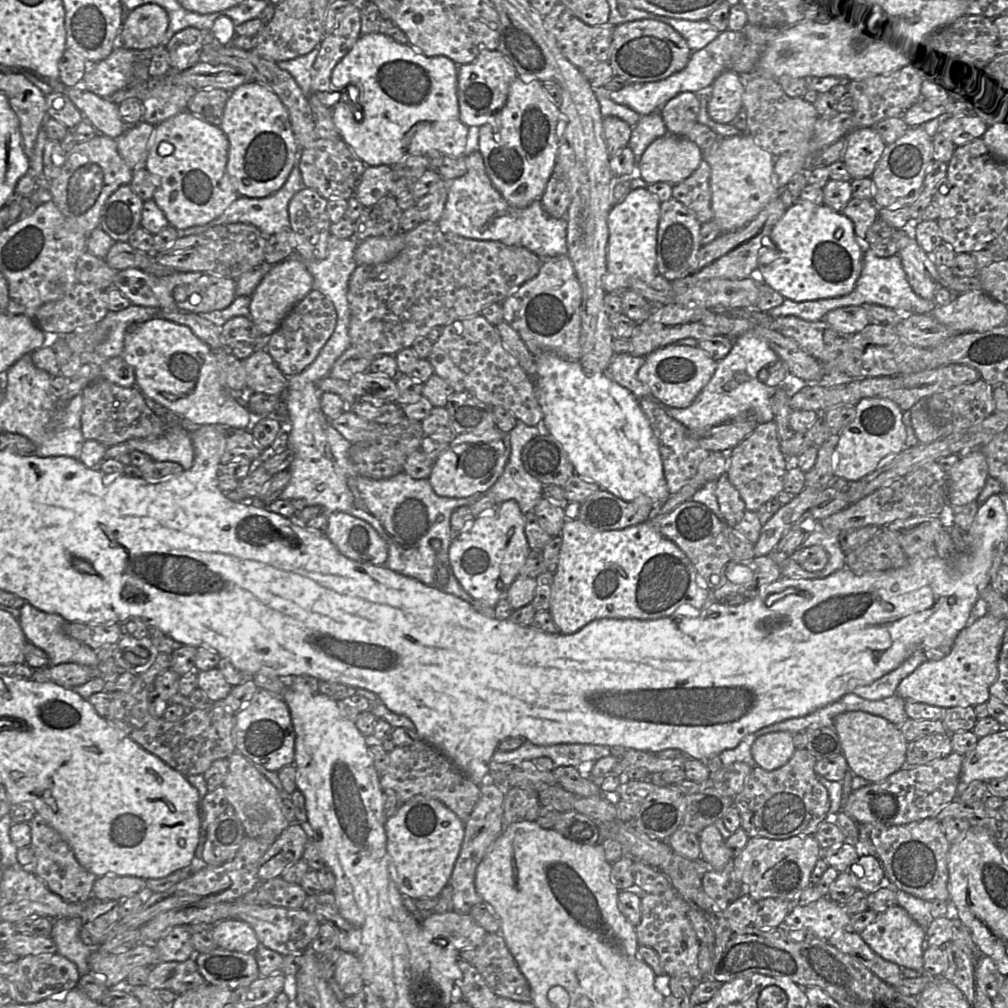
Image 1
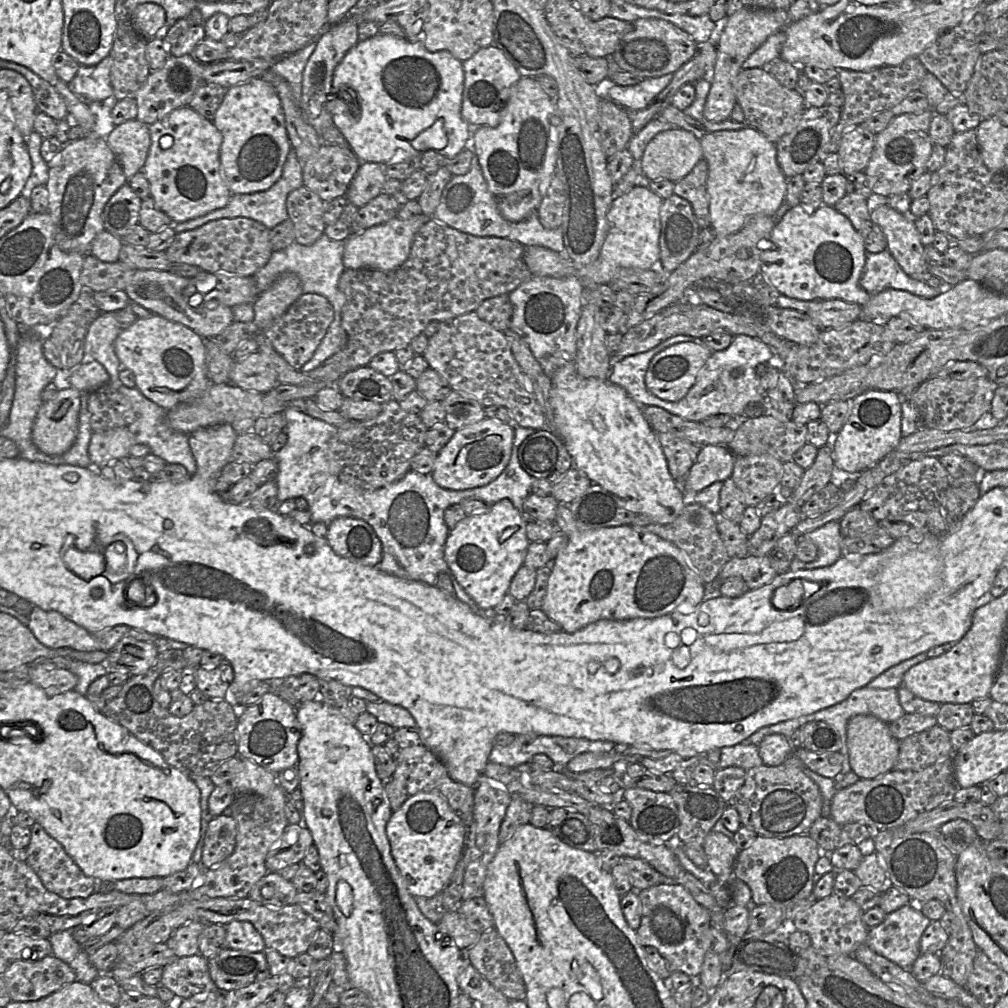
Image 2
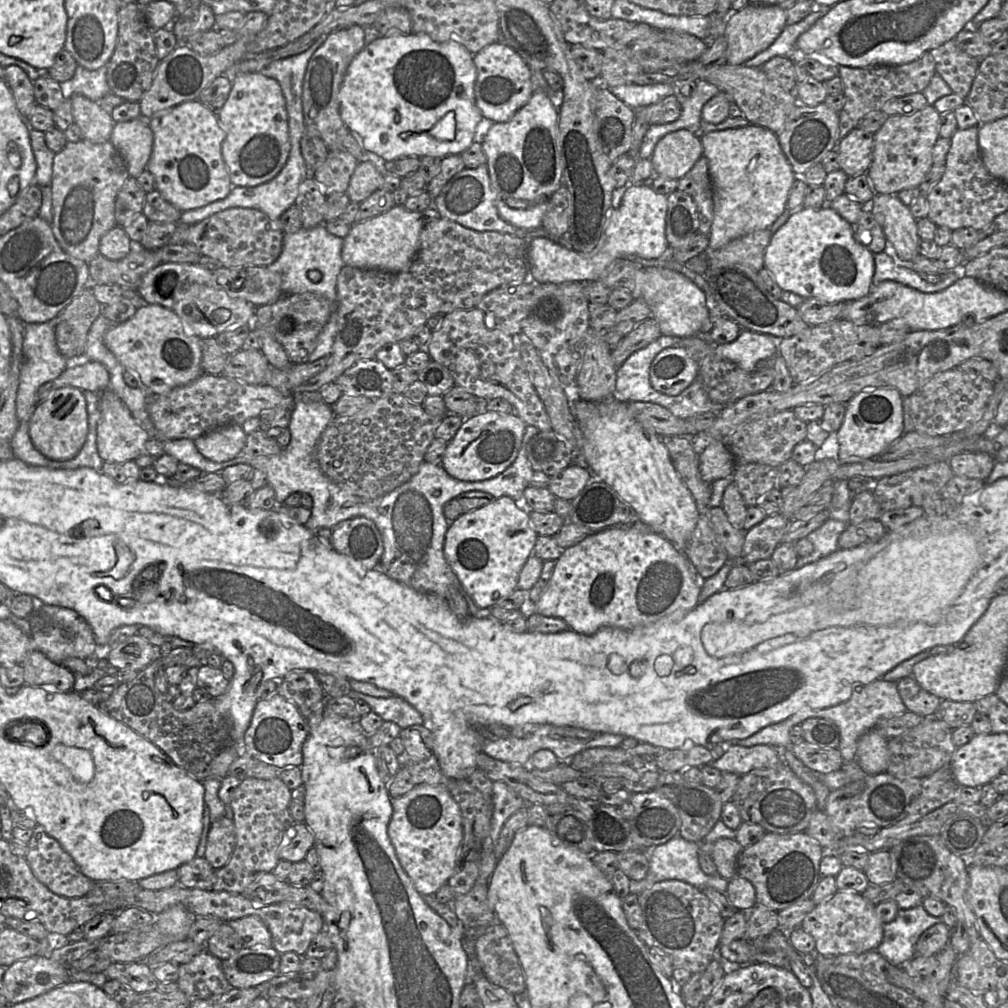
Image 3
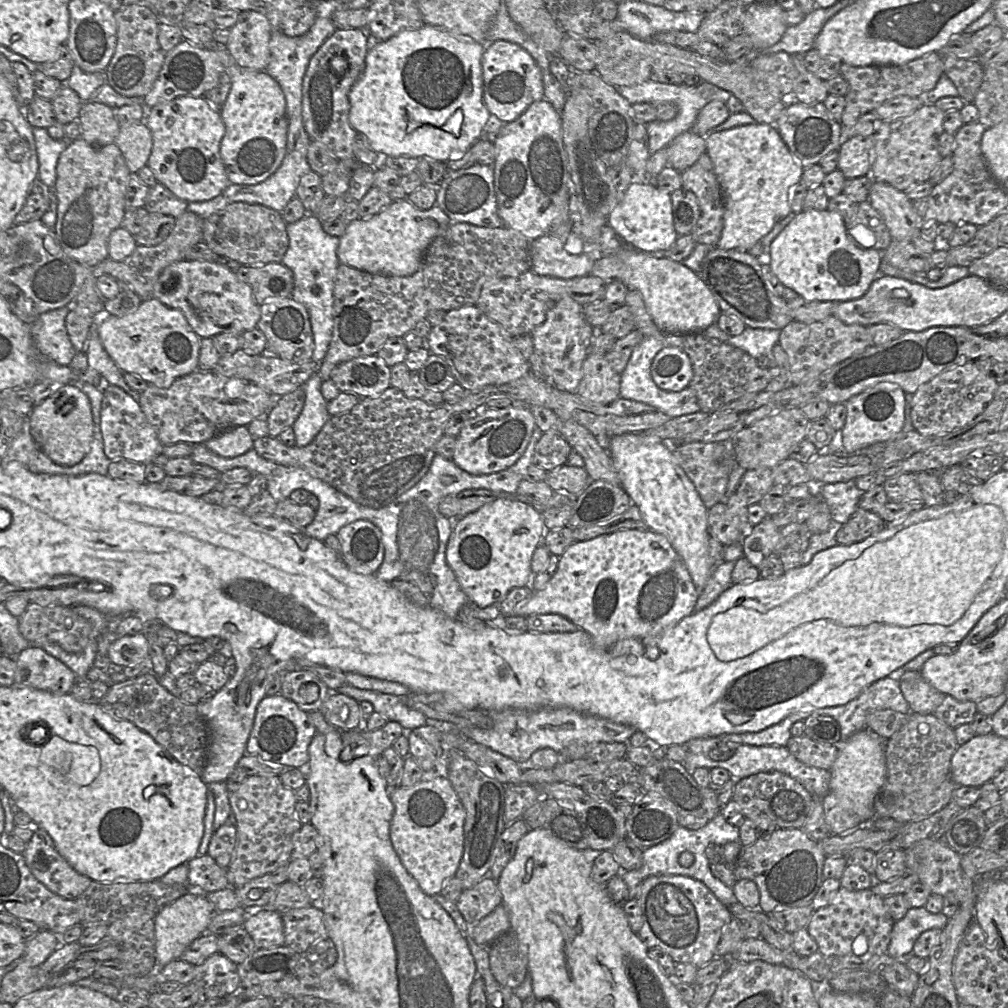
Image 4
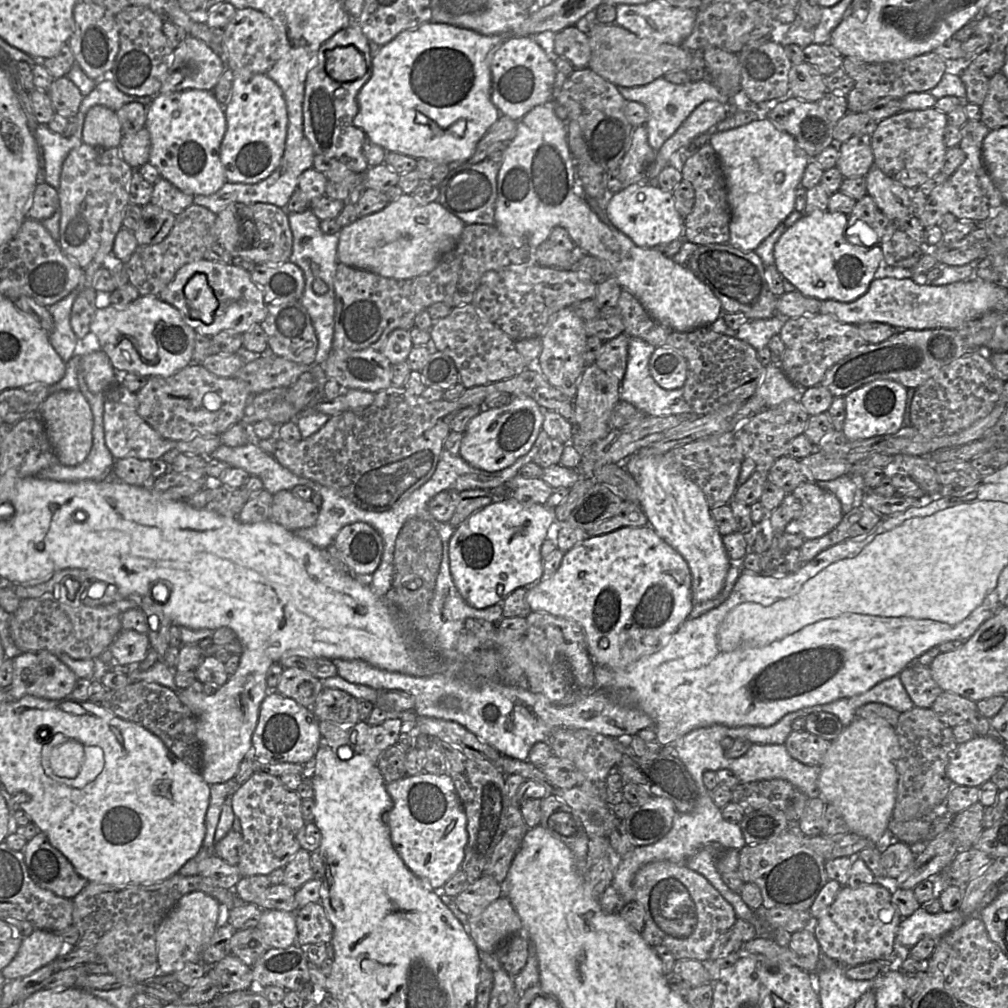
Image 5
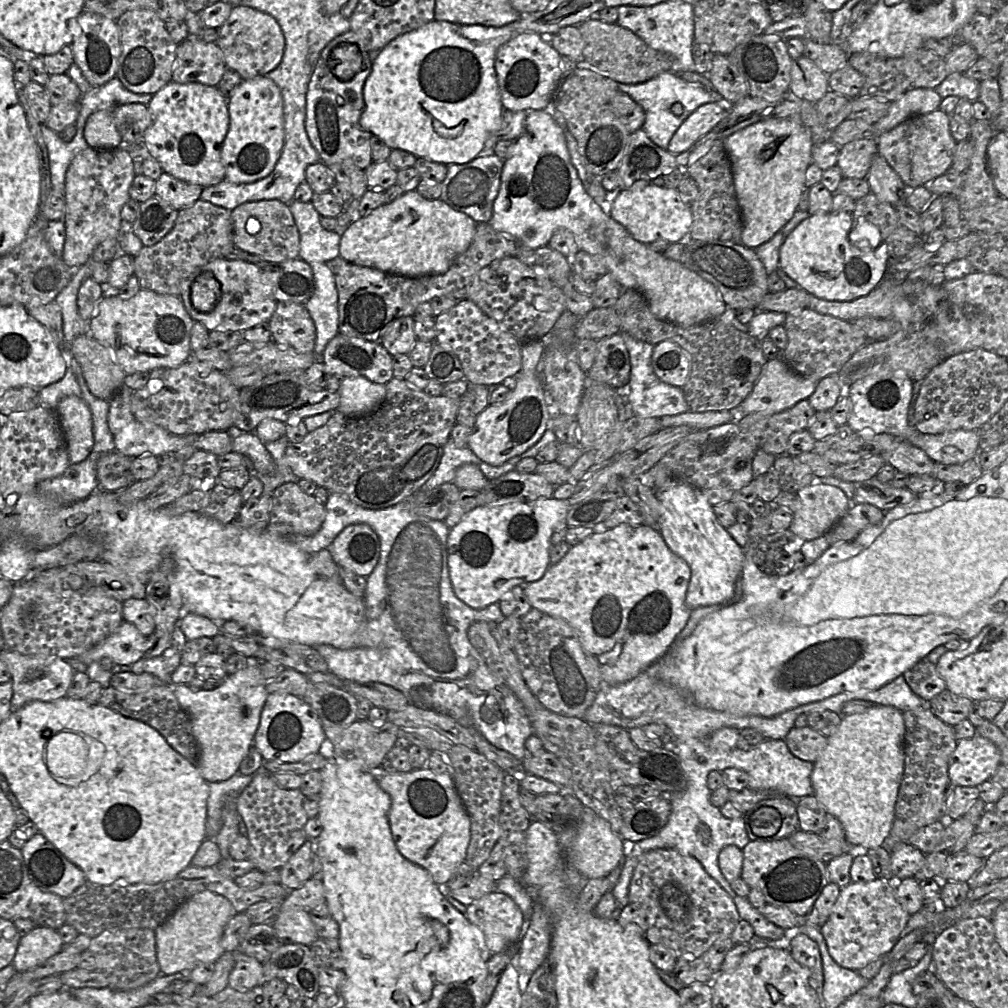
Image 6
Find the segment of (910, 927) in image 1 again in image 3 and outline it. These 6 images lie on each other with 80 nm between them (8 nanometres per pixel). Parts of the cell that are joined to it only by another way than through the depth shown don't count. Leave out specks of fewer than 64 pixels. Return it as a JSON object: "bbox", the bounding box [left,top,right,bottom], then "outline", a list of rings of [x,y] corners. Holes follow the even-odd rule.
{"bbox":[875,906,941,966],"outline":[[[921,906],[901,910],[895,919],[883,927],[883,939],[875,951],[894,966],[905,966],[915,955],[915,945],[920,935],[935,924],[941,923],[941,917],[931,916]]]}

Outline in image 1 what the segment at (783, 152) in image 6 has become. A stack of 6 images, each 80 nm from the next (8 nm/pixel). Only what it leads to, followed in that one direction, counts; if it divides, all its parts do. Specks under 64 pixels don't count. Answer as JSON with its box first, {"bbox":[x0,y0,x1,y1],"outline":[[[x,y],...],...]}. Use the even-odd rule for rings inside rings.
{"bbox":[703,133,779,233],"outline":[[[748,133],[720,138],[709,150],[703,151],[703,158],[711,168],[713,217],[722,233],[745,227],[779,196],[779,189],[771,181],[775,157],[758,146]]]}

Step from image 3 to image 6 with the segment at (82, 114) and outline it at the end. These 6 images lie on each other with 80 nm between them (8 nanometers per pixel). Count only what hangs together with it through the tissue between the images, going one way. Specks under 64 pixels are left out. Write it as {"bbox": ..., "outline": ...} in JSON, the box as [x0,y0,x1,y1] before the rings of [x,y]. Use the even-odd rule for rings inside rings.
{"bbox":[84,110,122,150],"outline":[[[99,110],[88,117],[84,137],[89,147],[112,150],[122,146],[122,137],[115,125],[112,112]]]}

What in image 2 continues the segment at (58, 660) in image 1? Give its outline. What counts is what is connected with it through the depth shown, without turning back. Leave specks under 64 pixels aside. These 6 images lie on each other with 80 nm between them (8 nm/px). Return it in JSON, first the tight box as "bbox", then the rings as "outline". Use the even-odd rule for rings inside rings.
{"bbox":[28,606,99,650],"outline":[[[34,606],[29,614],[28,628],[40,643],[51,649],[99,650],[93,634],[57,611]]]}

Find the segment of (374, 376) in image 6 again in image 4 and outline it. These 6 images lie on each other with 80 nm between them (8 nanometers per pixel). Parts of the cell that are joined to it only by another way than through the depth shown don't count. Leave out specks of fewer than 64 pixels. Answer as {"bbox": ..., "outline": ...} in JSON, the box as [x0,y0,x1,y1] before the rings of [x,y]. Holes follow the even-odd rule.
{"bbox":[330,355,391,399],"outline":[[[377,355],[359,357],[344,362],[338,365],[330,375],[330,379],[340,392],[352,393],[360,399],[379,397],[391,387],[390,378],[391,368]]]}

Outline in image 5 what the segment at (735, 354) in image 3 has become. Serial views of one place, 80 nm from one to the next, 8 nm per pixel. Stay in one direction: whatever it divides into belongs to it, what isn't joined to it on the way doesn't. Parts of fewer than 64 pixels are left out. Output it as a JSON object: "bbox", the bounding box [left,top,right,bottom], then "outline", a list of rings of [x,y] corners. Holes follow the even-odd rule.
{"bbox":[734,315,785,350],"outline":[[[775,315],[769,319],[749,320],[736,330],[734,338],[747,342],[756,350],[768,345],[769,340],[780,333],[785,317]]]}

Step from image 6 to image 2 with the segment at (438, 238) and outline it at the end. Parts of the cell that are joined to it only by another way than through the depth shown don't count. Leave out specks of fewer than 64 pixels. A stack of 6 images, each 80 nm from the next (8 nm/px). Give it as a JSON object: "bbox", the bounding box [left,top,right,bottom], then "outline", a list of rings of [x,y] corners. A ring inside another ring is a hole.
{"bbox":[343,214,434,271],"outline":[[[424,214],[414,216],[410,219],[401,219],[399,217],[395,217],[384,224],[373,226],[361,232],[353,232],[350,237],[345,240],[345,248],[343,253],[343,264],[345,268],[378,269],[384,271],[397,269],[408,259],[417,231],[430,219],[434,218],[430,218]]]}

